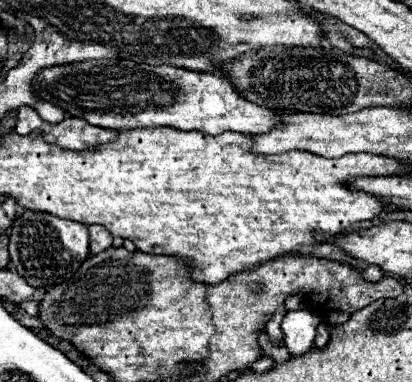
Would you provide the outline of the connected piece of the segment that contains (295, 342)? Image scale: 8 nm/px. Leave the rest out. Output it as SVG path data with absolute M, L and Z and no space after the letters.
M312 308L286 312L280 328L284 332L286 348L290 350L292 356L300 356L314 346L314 336L316 336L318 324L320 324L320 318L316 316L316 312Z

